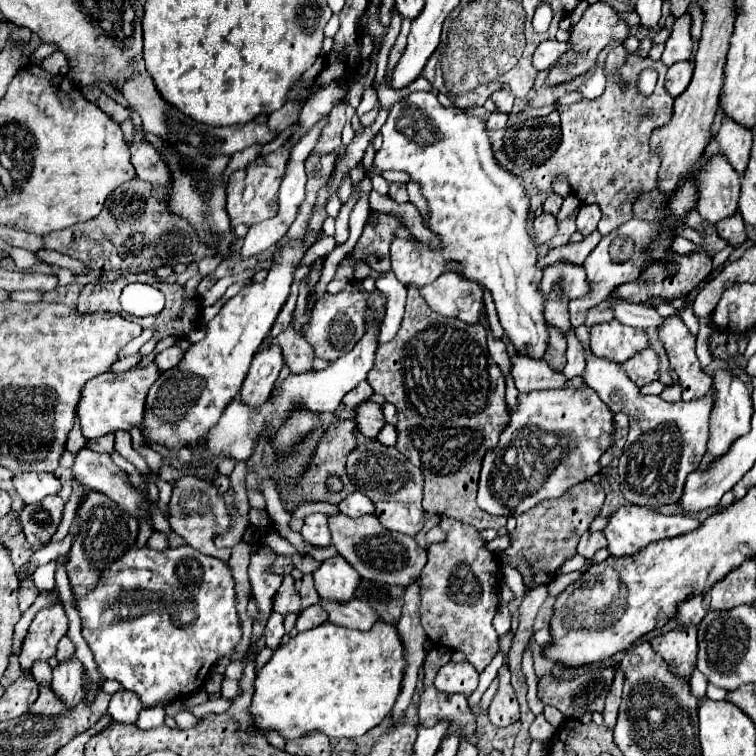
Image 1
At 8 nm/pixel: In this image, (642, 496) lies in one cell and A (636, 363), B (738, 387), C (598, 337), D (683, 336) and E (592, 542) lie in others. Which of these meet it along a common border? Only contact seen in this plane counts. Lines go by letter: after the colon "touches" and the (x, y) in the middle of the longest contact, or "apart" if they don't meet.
A: touches (627, 376)
B: touches (708, 420)
C: touches (607, 358)
D: touches (696, 397)
E: apart

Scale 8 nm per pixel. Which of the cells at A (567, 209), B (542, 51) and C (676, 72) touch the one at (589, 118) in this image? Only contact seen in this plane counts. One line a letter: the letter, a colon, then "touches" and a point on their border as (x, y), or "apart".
A: touches (577, 197)
B: apart
C: touches (665, 86)

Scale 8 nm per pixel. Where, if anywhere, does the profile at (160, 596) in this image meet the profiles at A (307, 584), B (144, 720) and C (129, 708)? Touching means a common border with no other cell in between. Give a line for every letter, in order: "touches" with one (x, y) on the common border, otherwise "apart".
A: apart
B: touches (154, 706)
C: touches (136, 695)

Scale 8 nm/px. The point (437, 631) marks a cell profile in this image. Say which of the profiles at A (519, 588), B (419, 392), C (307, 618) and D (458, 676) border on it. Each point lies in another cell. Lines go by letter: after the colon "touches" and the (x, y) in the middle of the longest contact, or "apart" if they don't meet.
A: touches (500, 575)
B: touches (461, 521)
C: apart
D: touches (472, 665)

